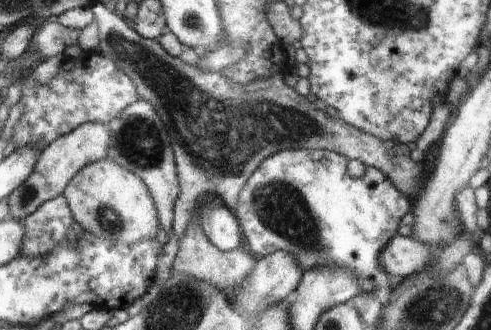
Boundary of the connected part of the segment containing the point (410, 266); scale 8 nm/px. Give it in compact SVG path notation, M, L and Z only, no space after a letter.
M398 234L385 245L385 249L379 255L379 261L381 261L381 269L385 274L389 273L392 281L395 279L401 281L409 277L413 271L417 273L421 267L425 267L429 263L429 257L431 259L436 257L435 249L431 245Z

